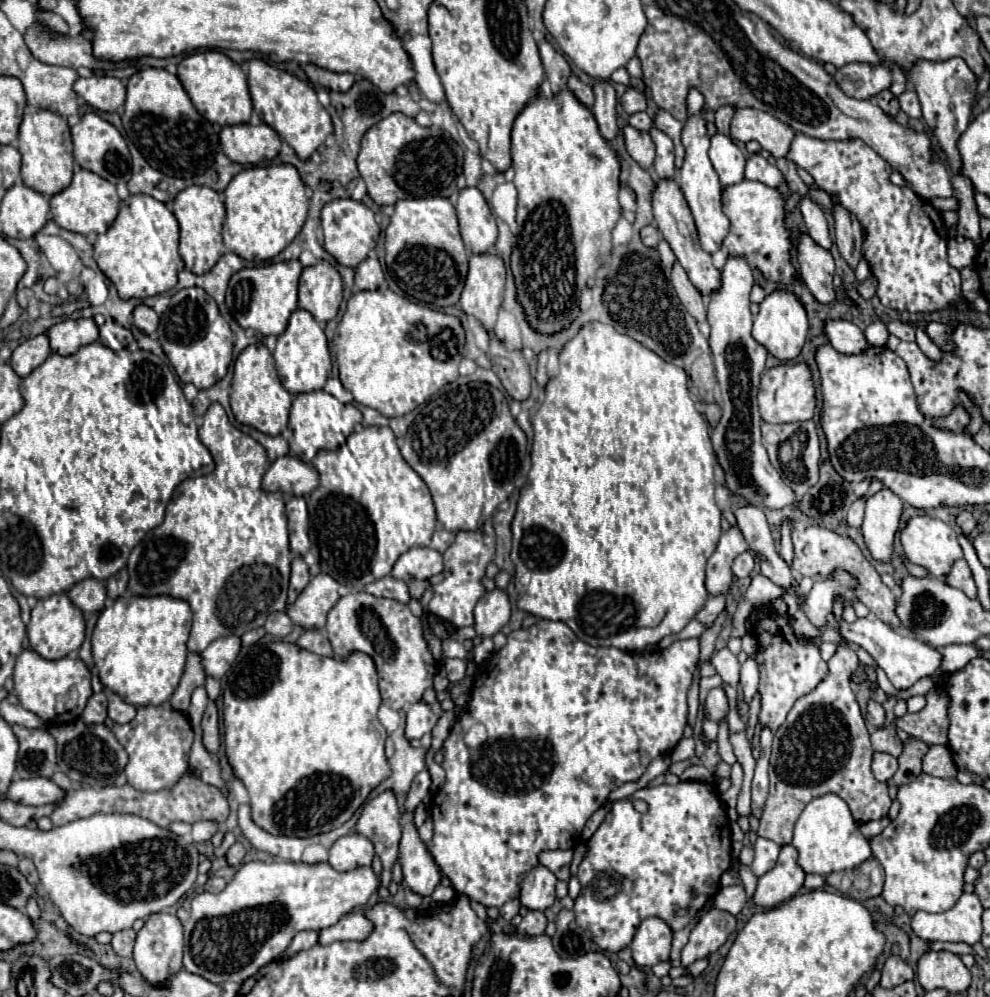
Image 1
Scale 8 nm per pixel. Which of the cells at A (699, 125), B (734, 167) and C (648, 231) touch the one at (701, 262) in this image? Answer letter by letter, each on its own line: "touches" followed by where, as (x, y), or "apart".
A: touches (692, 217)
B: apart
C: touches (658, 229)

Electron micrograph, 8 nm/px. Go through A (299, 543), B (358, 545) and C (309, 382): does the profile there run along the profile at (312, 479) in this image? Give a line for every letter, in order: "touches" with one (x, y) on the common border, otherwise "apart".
A: touches (296, 494)
B: touches (319, 478)
C: apart

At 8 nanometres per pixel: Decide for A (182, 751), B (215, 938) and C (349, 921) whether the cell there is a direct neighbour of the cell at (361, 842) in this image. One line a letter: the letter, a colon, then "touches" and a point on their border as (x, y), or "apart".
A: apart
B: touches (348, 870)
C: apart

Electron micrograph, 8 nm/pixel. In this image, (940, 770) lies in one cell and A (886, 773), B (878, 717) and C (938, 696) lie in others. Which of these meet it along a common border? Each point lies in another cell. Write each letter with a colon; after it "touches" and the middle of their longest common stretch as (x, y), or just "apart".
A: apart
B: apart
C: touches (937, 745)

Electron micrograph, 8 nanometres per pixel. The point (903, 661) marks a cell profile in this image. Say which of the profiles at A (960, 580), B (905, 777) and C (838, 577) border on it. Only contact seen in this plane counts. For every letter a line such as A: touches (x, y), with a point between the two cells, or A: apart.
A: apart
B: apart
C: touches (824, 620)

